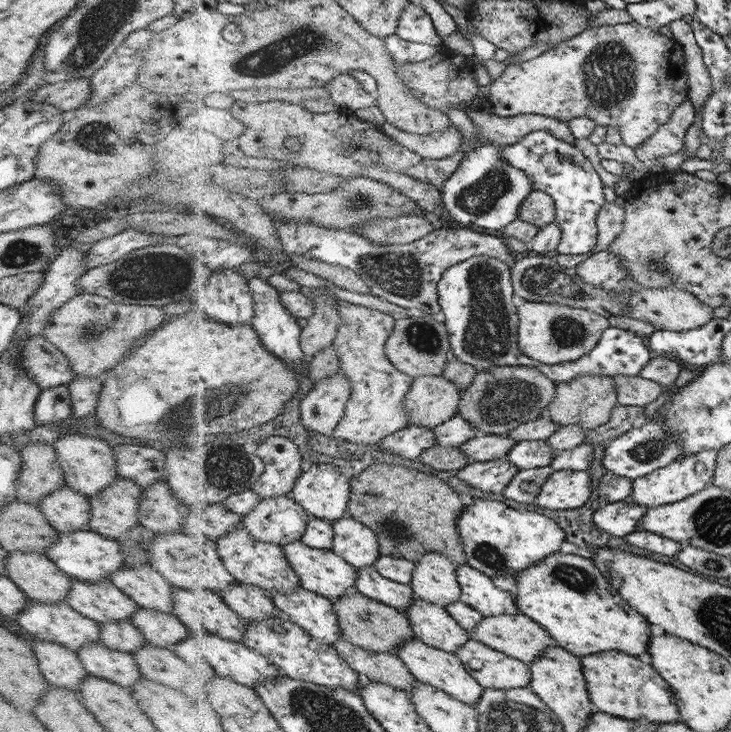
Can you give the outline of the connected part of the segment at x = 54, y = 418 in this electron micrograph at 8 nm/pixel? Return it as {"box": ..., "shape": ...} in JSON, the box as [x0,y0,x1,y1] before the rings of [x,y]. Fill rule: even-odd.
{"box":[35,384,72,425],"shape":[[[61,384],[42,390],[35,407],[35,421],[38,425],[52,424],[72,416],[71,396],[68,385]]]}

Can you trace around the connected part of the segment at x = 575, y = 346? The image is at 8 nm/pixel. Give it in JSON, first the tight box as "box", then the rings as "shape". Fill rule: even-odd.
{"box":[517,301,609,365],"shape":[[[526,301],[517,307],[517,316],[520,318],[517,337],[521,351],[531,359],[550,365],[582,359],[597,346],[609,327],[608,320],[596,312],[561,304]]]}

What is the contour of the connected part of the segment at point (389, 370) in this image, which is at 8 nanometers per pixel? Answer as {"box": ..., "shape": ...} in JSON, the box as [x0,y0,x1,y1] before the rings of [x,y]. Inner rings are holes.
{"box":[333,300,416,450],"shape":[[[345,300],[338,301],[337,308],[342,322],[333,348],[341,358],[341,370],[351,380],[353,393],[344,420],[334,436],[377,450],[384,439],[410,426],[412,417],[406,400],[416,377],[402,372],[387,352],[387,343],[397,327],[398,317]]]}

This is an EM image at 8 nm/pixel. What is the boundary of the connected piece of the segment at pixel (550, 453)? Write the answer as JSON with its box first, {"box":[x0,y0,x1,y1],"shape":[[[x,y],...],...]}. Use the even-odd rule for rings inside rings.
{"box":[506,440,558,470],"shape":[[[526,440],[517,442],[506,454],[506,459],[519,470],[528,470],[548,466],[558,453],[547,440]]]}

